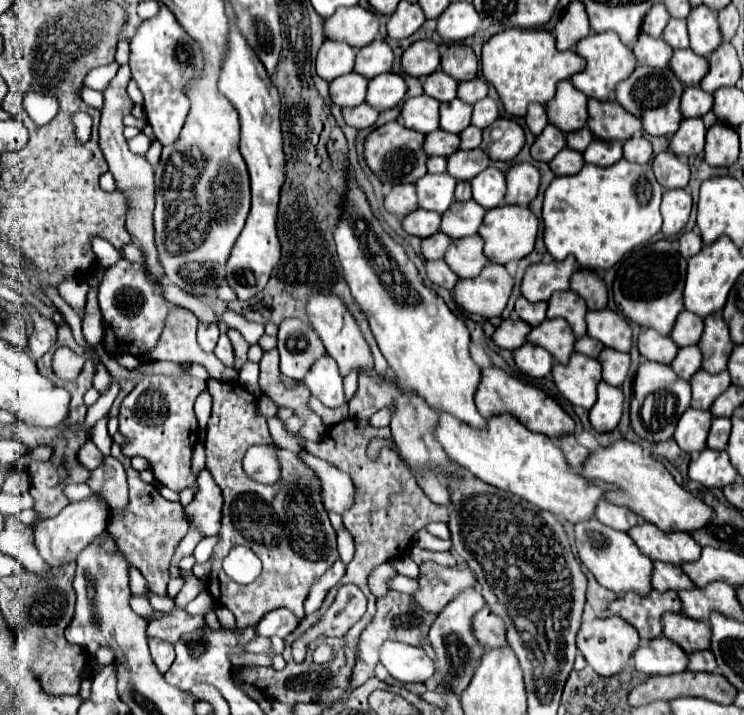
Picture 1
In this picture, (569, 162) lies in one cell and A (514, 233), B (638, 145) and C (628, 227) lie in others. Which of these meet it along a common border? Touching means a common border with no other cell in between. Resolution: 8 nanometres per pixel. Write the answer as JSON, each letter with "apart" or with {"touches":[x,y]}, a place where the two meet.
{"A":"apart","B":"apart","C":{"touches":[571,174]}}

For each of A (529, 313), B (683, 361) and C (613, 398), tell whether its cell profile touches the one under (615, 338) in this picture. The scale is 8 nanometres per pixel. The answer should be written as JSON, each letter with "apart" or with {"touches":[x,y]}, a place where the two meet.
{"A":"apart","B":"apart","C":"apart"}

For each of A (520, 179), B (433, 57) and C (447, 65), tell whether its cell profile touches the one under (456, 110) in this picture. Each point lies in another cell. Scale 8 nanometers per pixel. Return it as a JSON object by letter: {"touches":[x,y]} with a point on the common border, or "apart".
{"A":"apart","B":"apart","C":"apart"}

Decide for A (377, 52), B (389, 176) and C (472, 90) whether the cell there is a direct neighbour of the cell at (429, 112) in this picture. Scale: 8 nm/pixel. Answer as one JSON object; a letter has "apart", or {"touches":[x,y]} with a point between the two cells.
{"A":"apart","B":{"touches":[410,127]},"C":"apart"}

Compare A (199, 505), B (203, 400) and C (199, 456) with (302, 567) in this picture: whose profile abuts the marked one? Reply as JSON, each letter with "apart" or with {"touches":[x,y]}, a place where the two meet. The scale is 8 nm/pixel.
{"A":{"touches":[221,495]},"B":{"touches":[212,405]},"C":{"touches":[205,454]}}

